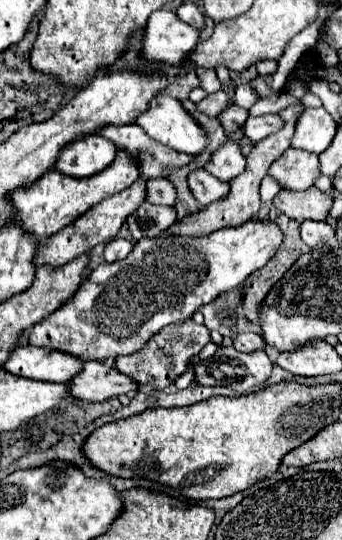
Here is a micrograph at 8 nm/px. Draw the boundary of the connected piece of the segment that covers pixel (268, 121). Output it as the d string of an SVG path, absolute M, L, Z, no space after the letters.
M262 115L262 117L248 117L248 121L234 133L228 133L226 137L240 145L242 139L248 139L250 143L258 143L260 139L272 135L282 127L282 119L278 115Z

